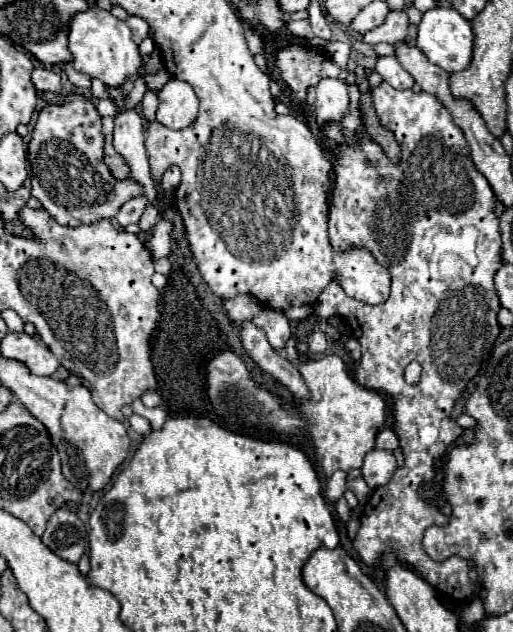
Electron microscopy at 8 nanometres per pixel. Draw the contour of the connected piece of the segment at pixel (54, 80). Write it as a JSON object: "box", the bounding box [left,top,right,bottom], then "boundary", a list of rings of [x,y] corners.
{"box":[32,67,62,93],"boundary":[[[36,67],[32,71],[32,83],[40,91],[60,93],[60,89],[62,89],[60,75],[56,71],[52,71],[52,69],[46,69],[46,67]]]}

